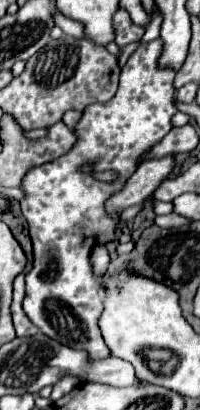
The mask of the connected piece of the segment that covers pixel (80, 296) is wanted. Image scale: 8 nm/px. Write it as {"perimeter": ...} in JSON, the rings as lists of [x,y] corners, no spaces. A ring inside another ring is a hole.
{"perimeter":[[[161,38],[141,44],[121,70],[115,98],[83,110],[81,120],[73,126],[73,134],[77,136],[75,146],[61,158],[29,170],[19,184],[23,190],[21,212],[29,224],[33,242],[33,266],[25,274],[23,310],[45,336],[65,346],[87,350],[91,358],[109,356],[97,330],[103,298],[93,274],[91,254],[95,246],[115,242],[121,224],[119,216],[109,216],[105,202],[123,190],[129,176],[137,170],[141,156],[173,128],[171,118],[177,112],[173,104],[175,70],[159,66],[161,52]],[[87,164],[91,172],[83,172]],[[103,170],[117,170],[119,180],[113,184],[95,180],[93,174]]]}

